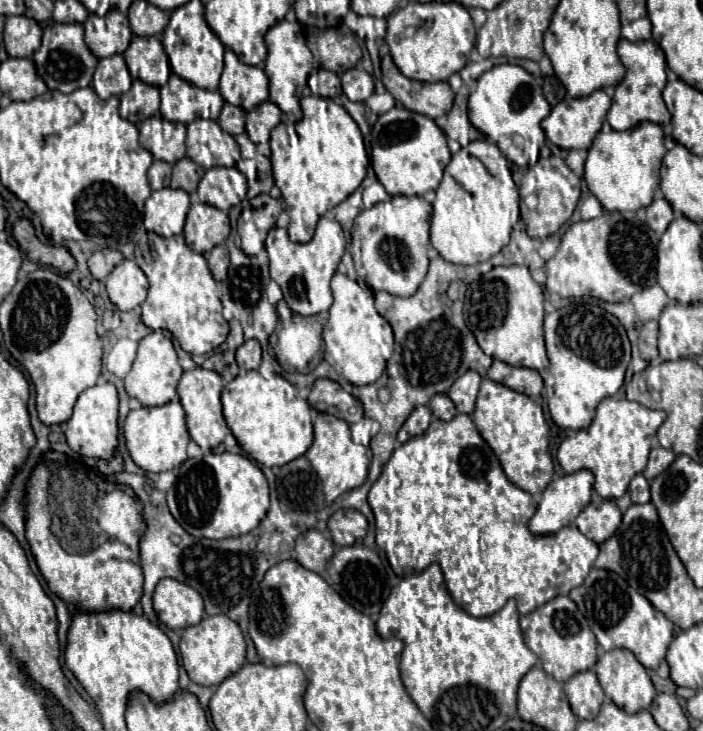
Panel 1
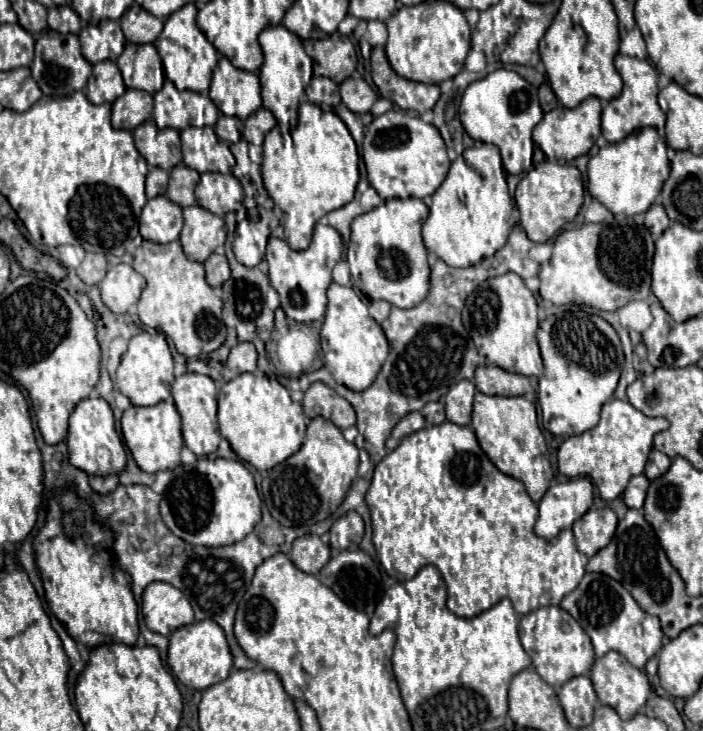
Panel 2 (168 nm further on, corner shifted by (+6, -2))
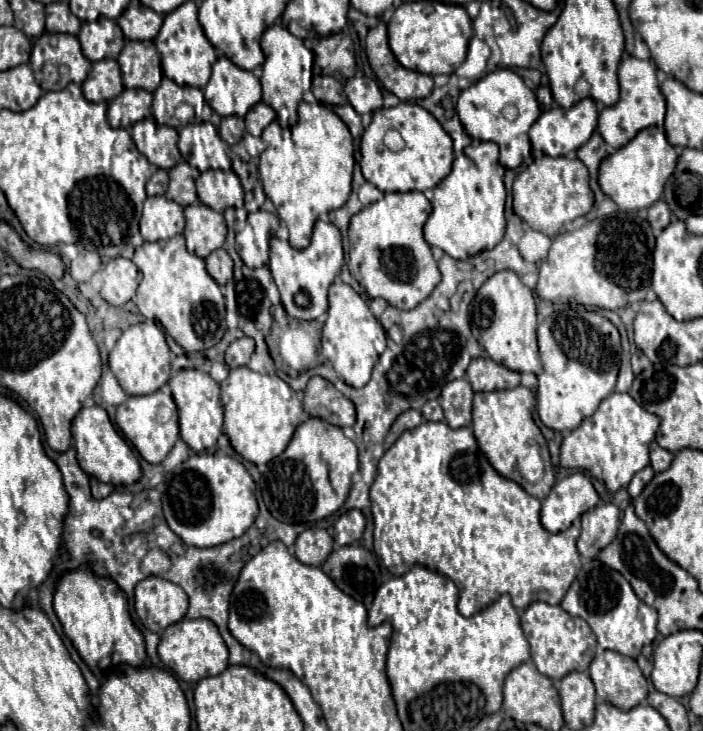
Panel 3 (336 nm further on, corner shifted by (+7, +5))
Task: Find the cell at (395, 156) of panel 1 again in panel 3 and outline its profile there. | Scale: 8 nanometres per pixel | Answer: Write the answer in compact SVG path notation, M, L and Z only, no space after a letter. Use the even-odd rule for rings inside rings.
M400 103L396 107L382 107L374 111L372 123L362 135L360 143L362 151L362 173L366 181L374 183L380 191L426 191L434 189L448 173L454 161L452 155L452 139L442 129L442 125L428 113L424 107L416 103ZM388 129L400 131L406 147L400 151L390 151L382 137Z

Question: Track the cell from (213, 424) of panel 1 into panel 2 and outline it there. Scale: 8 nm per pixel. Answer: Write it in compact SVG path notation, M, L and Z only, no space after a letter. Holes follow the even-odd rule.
M185 372L183 376L175 378L175 382L171 386L171 394L173 394L175 406L181 414L181 420L183 420L185 446L197 456L207 456L207 454L215 452L219 442L221 442L221 434L219 434L219 426L217 426L217 388L215 388L215 382L209 376Z

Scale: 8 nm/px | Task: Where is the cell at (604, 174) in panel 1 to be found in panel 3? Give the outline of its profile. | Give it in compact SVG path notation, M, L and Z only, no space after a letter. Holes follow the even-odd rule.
M646 127L638 131L636 137L630 139L626 145L604 157L598 171L598 185L604 195L608 195L624 211L646 209L662 197L664 183L672 175L676 159L678 155L674 147L666 141L664 131L658 127Z

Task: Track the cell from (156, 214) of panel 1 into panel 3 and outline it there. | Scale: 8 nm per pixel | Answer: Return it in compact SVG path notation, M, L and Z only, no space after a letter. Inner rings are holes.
M166 195L148 197L140 217L140 233L144 241L172 239L184 229L184 207Z

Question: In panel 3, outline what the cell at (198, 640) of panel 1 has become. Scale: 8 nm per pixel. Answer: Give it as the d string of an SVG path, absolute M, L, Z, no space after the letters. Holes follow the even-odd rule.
M182 619L174 625L170 625L158 645L158 655L162 663L172 669L182 681L200 681L210 675L218 675L228 667L228 647L224 645L224 639L220 637L216 625L208 619Z

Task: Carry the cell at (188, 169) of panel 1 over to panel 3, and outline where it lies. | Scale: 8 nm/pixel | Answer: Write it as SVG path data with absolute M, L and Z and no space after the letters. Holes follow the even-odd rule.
M180 161L176 167L172 167L168 175L170 175L170 187L166 191L168 199L176 201L182 207L200 203L196 195L194 179L192 179L192 167L186 161Z

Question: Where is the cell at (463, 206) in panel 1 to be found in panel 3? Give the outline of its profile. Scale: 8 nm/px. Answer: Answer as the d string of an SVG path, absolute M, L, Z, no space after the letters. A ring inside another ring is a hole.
M474 141L464 149L464 153L472 159L464 154L454 159L450 175L434 187L432 213L424 225L424 239L454 259L468 259L484 249L496 247L506 230L506 189L503 177L494 171L500 170L495 169L498 145L490 141Z

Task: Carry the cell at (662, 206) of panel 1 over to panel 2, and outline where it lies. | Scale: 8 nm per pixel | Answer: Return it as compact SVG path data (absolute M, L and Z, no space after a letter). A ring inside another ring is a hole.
M655 202L649 210L647 210L647 214L645 214L645 228L651 232L651 236L657 240L663 232L665 232L665 228L669 228L669 218L667 218L667 212L665 212L665 208L661 206L661 202Z

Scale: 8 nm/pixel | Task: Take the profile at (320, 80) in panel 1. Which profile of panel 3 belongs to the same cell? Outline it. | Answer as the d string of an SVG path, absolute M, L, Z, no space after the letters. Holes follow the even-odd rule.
M314 76L311 90L320 103L326 103L326 105L344 105L344 103L348 103L348 99L344 97L342 83L336 81L332 76Z

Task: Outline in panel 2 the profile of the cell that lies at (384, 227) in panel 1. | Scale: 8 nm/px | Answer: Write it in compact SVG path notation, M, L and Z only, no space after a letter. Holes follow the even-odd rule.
M419 198L385 200L377 208L357 216L351 223L349 250L355 250L359 264L361 292L371 300L385 300L397 308L417 306L429 292L427 250L421 240L423 218L429 208Z

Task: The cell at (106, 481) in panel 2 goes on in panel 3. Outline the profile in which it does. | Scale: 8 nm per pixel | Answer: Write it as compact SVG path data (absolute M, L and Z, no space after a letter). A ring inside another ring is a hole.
M90 477L90 487L92 487L92 495L94 495L96 499L108 497L108 495L114 491L114 485L110 485L110 483L102 483L102 481L98 481L96 477Z

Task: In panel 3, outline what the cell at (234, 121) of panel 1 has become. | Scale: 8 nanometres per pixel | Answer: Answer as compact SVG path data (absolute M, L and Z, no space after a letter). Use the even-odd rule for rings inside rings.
M236 115L224 117L222 123L220 123L220 127L218 127L218 133L220 133L220 137L222 137L226 143L234 145L234 143L240 141L242 135L244 135L244 119L242 119L242 117L236 117Z

